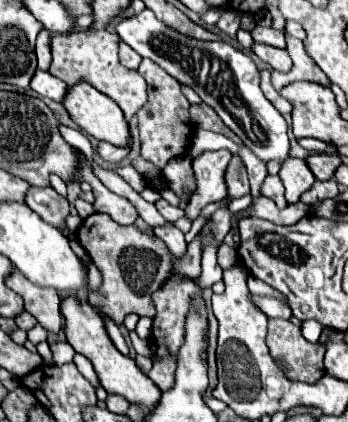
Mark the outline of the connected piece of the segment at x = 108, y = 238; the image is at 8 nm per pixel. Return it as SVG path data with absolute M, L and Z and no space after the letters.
M92 213L88 219L82 221L76 235L104 277L100 291L90 291L90 305L98 311L104 311L118 325L128 313L136 313L140 317L154 317L150 295L160 289L160 281L164 281L164 277L168 277L172 269L180 269L180 273L192 279L200 275L200 255L204 237L202 233L198 233L190 243L184 261L176 261L160 239L140 233L134 225L120 225L106 213Z

